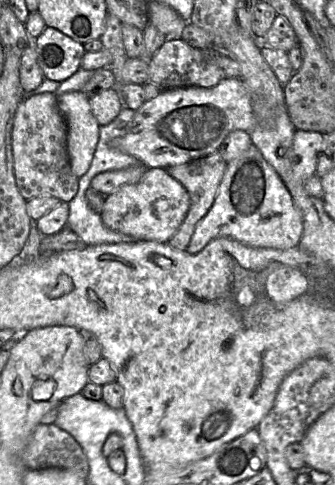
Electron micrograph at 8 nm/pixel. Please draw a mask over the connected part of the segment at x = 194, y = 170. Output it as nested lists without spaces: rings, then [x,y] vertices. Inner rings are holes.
[[[216,151],[205,157],[166,169],[186,189],[190,197],[189,211],[177,232],[169,240],[171,247],[178,250],[186,250],[196,225],[208,213],[215,201],[226,165],[227,163],[223,160],[219,152]]]

